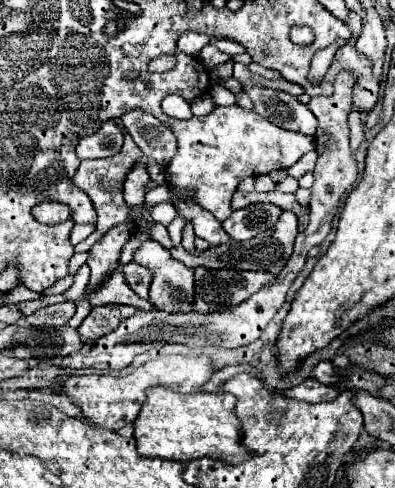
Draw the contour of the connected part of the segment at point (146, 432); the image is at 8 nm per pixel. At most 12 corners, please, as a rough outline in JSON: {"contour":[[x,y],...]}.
{"contour":[[147,392],[133,422],[137,452],[229,464],[241,446],[237,398]]}

